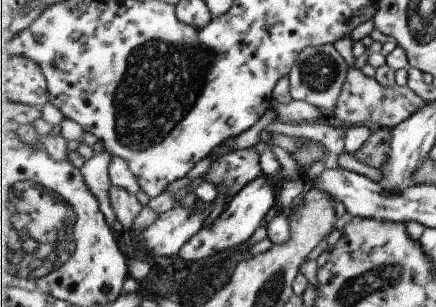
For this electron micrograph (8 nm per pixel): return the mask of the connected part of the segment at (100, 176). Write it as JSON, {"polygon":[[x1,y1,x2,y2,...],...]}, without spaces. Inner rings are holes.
{"polygon":[[104,150,101,154,93,155,81,167,85,182,91,192,95,194,95,198,99,201,101,210,111,227,115,226,115,222,117,222,110,194,113,184,109,168,113,158,114,156,111,152]]}

